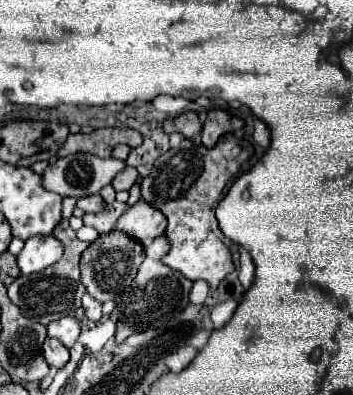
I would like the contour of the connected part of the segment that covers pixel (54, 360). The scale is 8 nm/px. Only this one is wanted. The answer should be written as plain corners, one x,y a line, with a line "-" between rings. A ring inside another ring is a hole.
47,338
45,344
43,344
43,356
45,356
49,366
63,368
67,364
67,360
69,360
69,350
59,340

